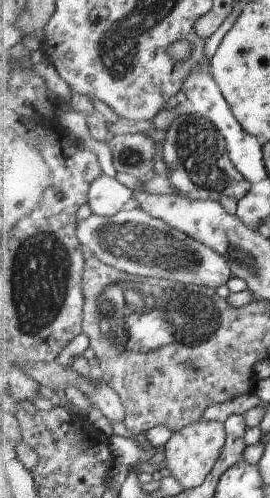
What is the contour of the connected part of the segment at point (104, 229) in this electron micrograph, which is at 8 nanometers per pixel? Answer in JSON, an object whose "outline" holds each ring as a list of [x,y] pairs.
{"outline":[[[135,205],[111,218],[93,213],[80,221],[78,235],[82,243],[101,260],[131,274],[143,275],[143,278],[173,279],[188,285],[216,289],[223,284],[228,285],[234,277],[229,259],[219,251]]]}

